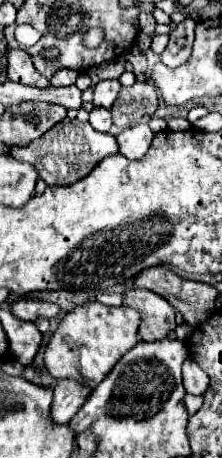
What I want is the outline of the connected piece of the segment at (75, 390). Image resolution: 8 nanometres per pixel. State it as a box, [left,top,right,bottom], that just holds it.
[50,379,90,423]

